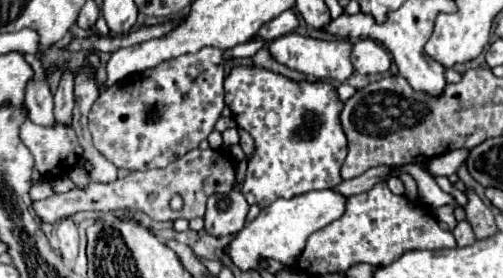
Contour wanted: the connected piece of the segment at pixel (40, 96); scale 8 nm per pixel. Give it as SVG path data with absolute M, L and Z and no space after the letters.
M26 55L26 61L36 69L36 81L30 81L28 83L28 89L26 89L26 109L28 109L28 119L36 125L44 125L44 127L50 127L56 123L54 119L54 103L52 103L52 93L50 93L50 87L48 87L48 81L44 77L44 69L42 69L42 63L38 57L32 57L32 55Z

